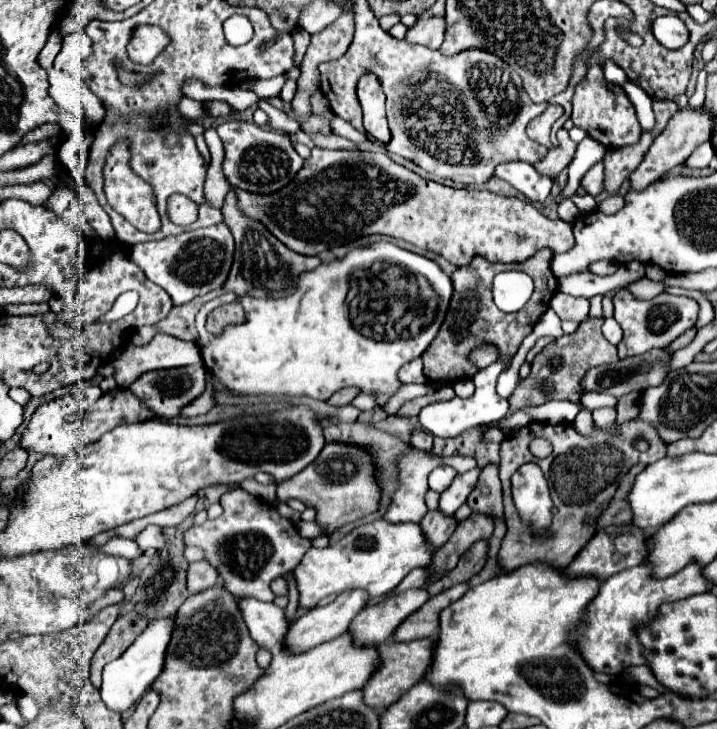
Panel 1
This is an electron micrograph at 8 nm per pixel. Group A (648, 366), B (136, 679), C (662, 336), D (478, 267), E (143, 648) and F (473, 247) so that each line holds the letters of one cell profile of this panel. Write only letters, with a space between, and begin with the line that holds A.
A
B E
C
D
F

